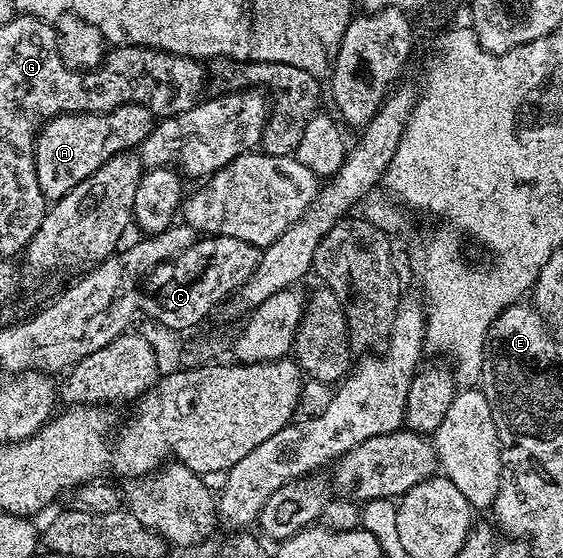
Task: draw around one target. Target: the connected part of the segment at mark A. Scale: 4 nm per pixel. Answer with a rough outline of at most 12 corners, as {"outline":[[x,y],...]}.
{"outline":[[141,103],[50,119],[35,169],[62,199],[154,126]]}

